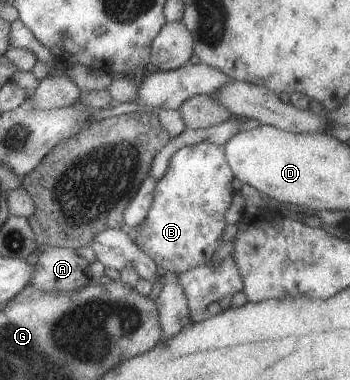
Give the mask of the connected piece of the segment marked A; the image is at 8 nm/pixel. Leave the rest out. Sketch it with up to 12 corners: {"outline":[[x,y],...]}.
{"outline":[[74,248],[39,255],[33,284],[74,292],[95,281]]}

